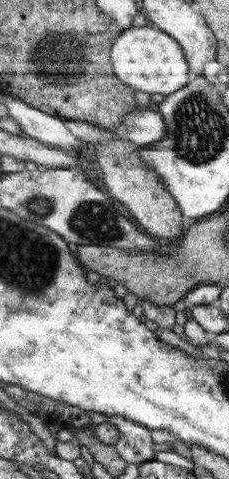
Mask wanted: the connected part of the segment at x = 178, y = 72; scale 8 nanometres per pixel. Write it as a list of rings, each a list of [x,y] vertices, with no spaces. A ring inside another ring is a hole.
[[[150,23],[126,29],[114,41],[113,46],[114,70],[122,82],[134,90],[148,94],[163,94],[167,97],[184,88],[193,77],[192,68],[181,43],[166,32],[152,27]]]

